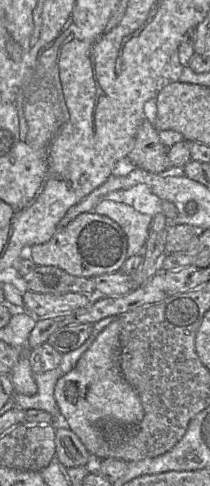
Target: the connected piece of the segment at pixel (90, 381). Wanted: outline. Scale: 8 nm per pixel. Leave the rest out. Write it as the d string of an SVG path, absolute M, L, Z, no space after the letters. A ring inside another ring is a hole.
M114 319L102 330L90 347L83 353L73 369L62 375L55 384L54 397L62 415L62 423L73 431L90 453L93 460L109 457L109 447L101 434L101 424L105 421L135 424L142 421L144 409L133 387L123 377L119 367L120 323Z

